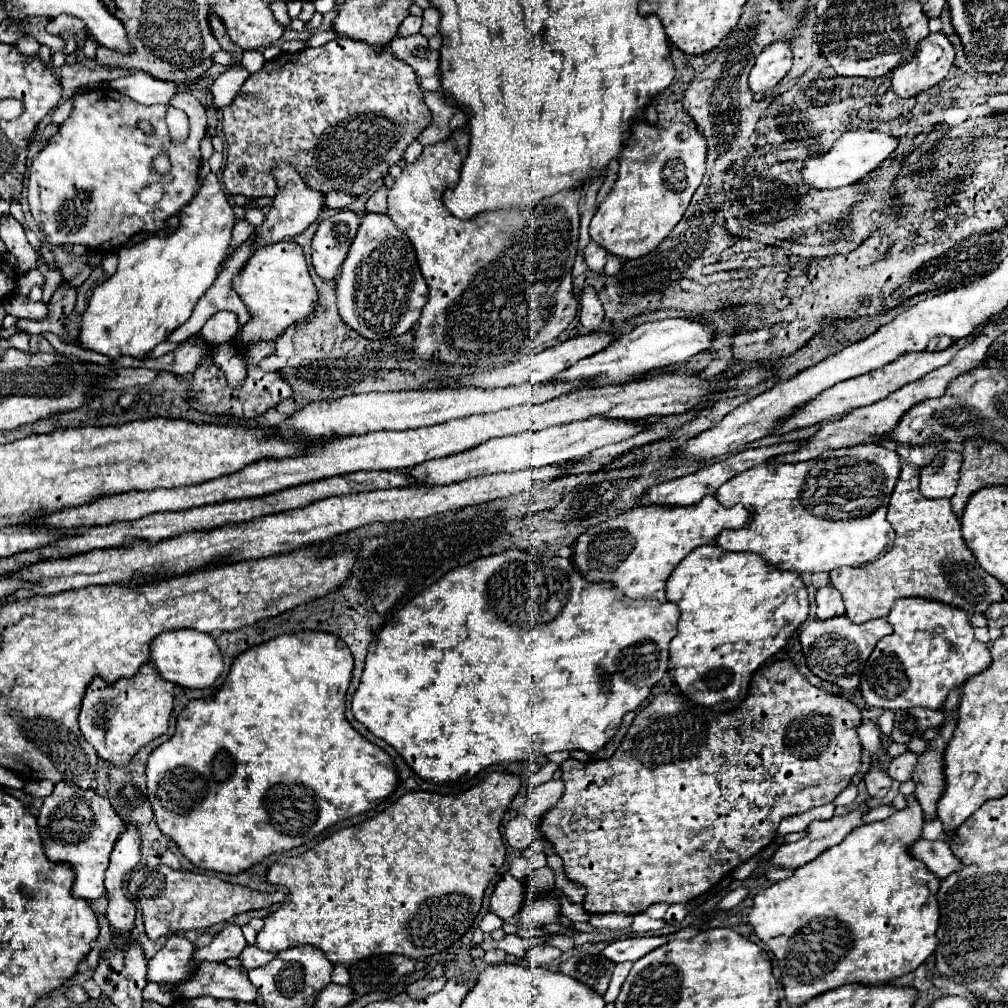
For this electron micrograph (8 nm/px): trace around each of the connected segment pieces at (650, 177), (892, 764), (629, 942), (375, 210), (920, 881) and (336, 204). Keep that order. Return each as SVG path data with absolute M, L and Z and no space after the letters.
M642 120L632 126L632 136L624 144L618 162L620 162L618 180L590 222L590 236L608 254L624 260L636 260L654 252L658 244L674 230L674 226L684 216L692 194L696 192L704 178L706 140L702 140L702 134L692 126L672 124L670 128L664 130L660 126L650 126L648 122Z
M904 752L900 754L898 758L890 760L888 766L886 766L886 772L892 780L898 780L898 782L906 782L910 780L910 774L914 770L914 764L918 762L918 756L912 754L912 752Z
M636 936L608 944L602 954L612 962L636 962L666 942L666 936Z
M378 186L376 192L372 192L372 196L366 202L366 212L370 214L384 214L386 212L386 186Z
M912 798L908 802L908 806L900 812L894 812L892 816L888 816L882 822L874 822L874 824L866 824L866 826L858 826L854 828L838 846L828 848L824 854L820 854L816 860L800 866L794 876L780 880L776 884L772 884L770 888L764 888L756 894L754 898L754 908L750 912L750 924L754 928L754 934L774 952L776 960L778 960L778 968L782 972L782 986L784 986L784 998L794 1004L794 1006L802 1006L808 1000L812 1000L818 994L824 994L828 990L836 990L844 984L864 984L864 986L878 986L878 984L886 984L894 978L900 978L904 974L914 972L936 948L936 930L938 930L938 922L940 922L940 908L938 908L938 900L936 900L936 892L940 888L940 880L918 860L914 860L908 852L910 844L920 838L920 830L922 830L922 822L924 822L924 814L920 804Z
M328 192L324 196L324 206L328 210L342 210L354 202L354 196L346 196L344 192Z

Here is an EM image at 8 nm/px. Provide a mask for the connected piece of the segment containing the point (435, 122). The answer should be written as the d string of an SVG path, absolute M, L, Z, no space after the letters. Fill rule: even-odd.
M424 92L424 100L432 112L432 122L416 138L422 146L444 142L452 132L466 126L466 114L458 106L446 104L440 92Z

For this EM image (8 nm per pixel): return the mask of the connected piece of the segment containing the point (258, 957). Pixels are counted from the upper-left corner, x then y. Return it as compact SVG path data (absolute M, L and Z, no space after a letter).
M246 946L244 952L240 954L240 962L242 962L244 970L254 970L254 968L266 966L272 958L274 958L274 954L262 952L262 950L258 950L258 946Z

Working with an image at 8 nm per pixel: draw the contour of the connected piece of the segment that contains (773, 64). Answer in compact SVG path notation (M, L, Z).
M774 42L764 52L758 56L752 72L750 72L750 90L752 94L760 92L764 94L766 90L774 88L790 70L792 66L792 48L790 44Z

